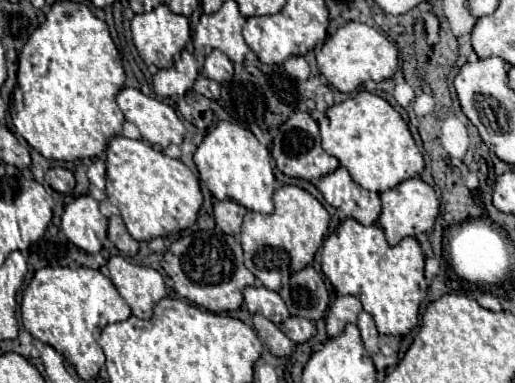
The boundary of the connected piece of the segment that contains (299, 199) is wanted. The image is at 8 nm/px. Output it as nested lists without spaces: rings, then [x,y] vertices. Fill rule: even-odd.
[[[282,185],[280,189],[276,189],[274,205],[276,209],[272,215],[254,211],[246,213],[240,231],[240,243],[244,249],[246,269],[252,271],[266,289],[280,291],[290,281],[292,273],[298,273],[312,263],[314,253],[322,245],[328,231],[330,215],[316,197],[294,185]]]

